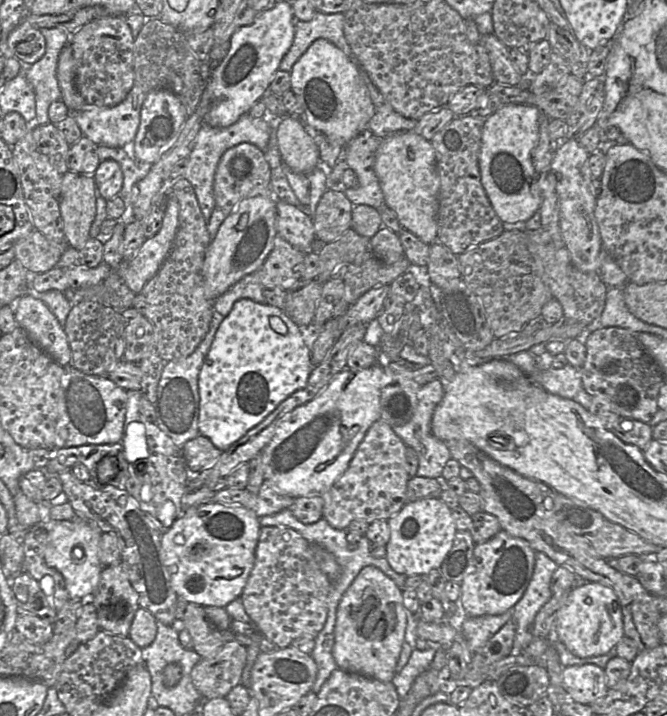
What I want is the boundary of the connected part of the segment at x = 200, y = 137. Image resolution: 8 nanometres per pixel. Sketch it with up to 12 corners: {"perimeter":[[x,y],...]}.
{"perimeter":[[242,115],[234,124],[203,123],[185,178],[206,222],[216,207],[221,156],[240,143],[265,151],[268,119]]}

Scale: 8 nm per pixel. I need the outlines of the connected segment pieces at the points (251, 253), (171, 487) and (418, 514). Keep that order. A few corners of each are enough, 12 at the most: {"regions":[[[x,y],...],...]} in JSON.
{"regions":[[[271,192],[227,215],[204,257],[214,302],[256,272],[277,236]],[[127,390],[126,427],[144,426],[147,459],[129,463],[126,491],[164,529],[180,517],[189,470],[181,447]],[[433,497],[387,522],[385,558],[396,573],[440,570],[458,532]]]}

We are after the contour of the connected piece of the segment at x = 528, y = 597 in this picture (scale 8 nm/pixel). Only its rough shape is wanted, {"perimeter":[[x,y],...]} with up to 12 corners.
{"perimeter":[[536,552],[531,580],[512,608],[516,635],[510,655],[534,639],[532,625],[552,597],[558,567]]}

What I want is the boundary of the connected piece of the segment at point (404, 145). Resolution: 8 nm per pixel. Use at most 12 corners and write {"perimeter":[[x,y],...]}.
{"perimeter":[[382,140],[374,171],[402,228],[437,241],[440,178],[430,141]]}

